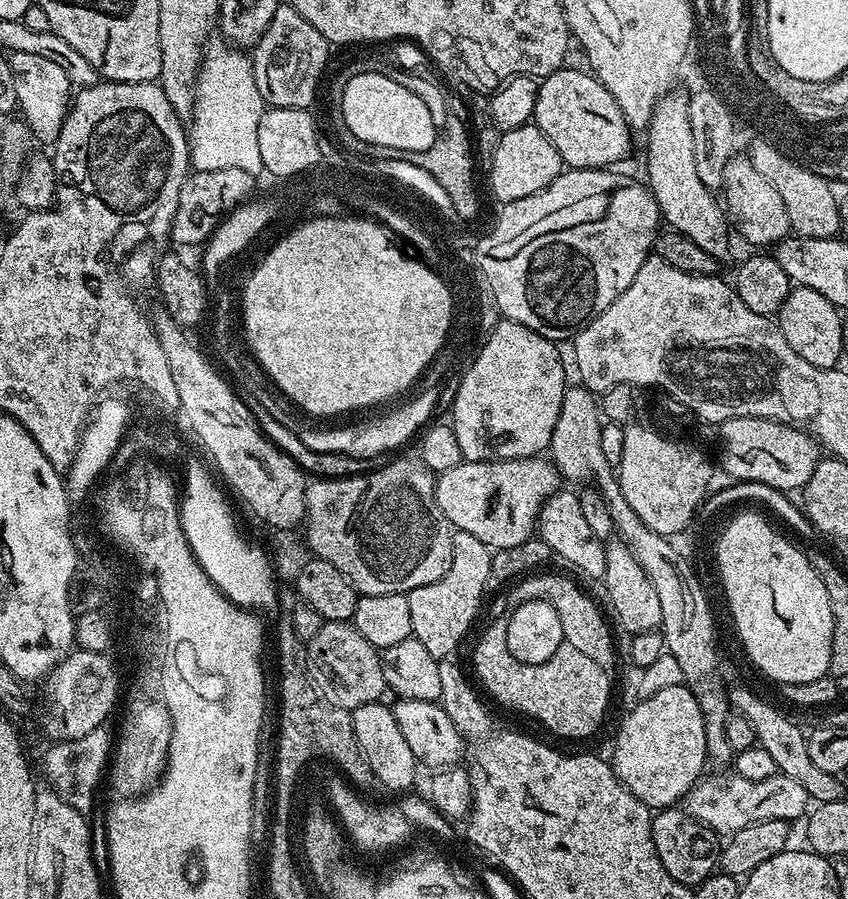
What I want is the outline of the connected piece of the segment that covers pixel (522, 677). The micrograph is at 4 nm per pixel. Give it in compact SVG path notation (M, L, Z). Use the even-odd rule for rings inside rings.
M602 610L558 612L566 642L546 662L527 664L510 654L510 646L506 646L508 616L502 614L477 638L472 648L472 668L478 684L480 679L479 687L484 687L502 707L545 724L556 736L580 740L598 731L608 712L608 695L612 692L603 666L596 661L606 659L612 652L612 632L604 617Z

